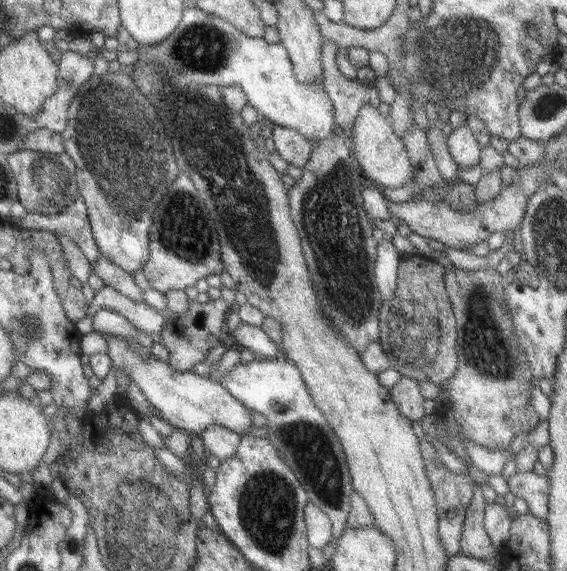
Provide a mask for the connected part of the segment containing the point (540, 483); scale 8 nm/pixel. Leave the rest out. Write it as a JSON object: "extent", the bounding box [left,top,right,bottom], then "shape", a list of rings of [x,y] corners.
{"extent":[505,472,549,522],"shape":[[[516,472],[505,478],[509,492],[526,502],[528,514],[546,522],[549,481],[535,472]]]}

